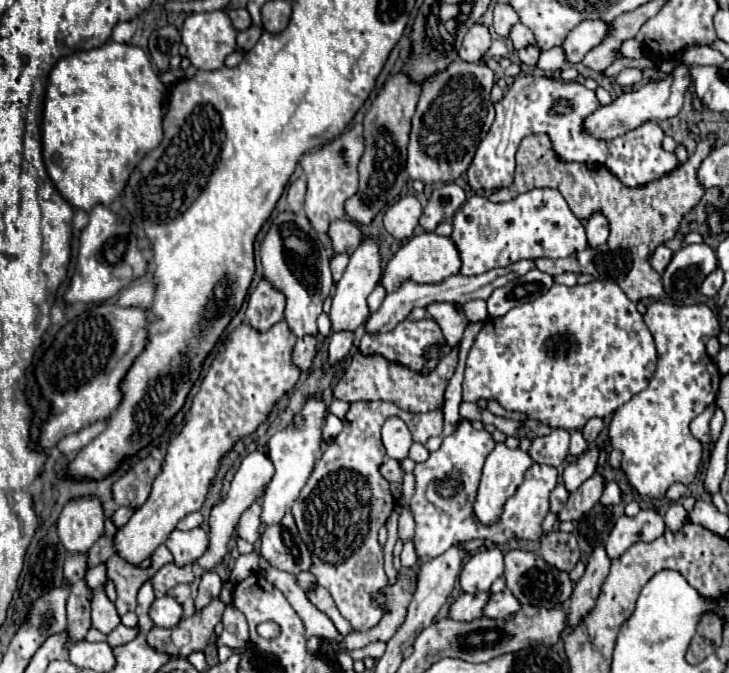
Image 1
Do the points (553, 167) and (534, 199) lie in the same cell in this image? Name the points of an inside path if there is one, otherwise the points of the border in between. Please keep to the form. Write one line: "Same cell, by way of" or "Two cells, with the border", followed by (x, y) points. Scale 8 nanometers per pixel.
Two cells, with the border (488, 198), (493, 202), (506, 202), (533, 188), (554, 188), (562, 193), (577, 219), (584, 222)

